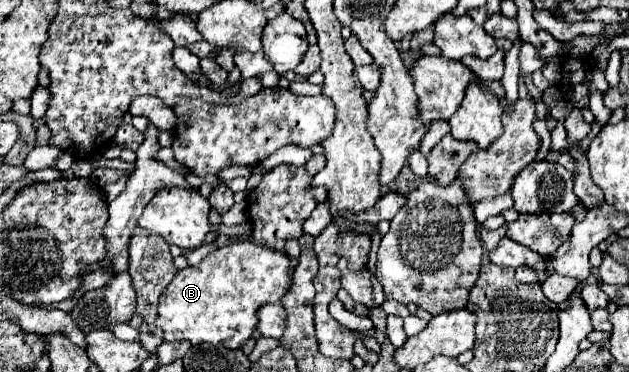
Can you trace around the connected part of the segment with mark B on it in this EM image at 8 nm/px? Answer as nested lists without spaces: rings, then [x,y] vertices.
[[[249,239],[219,247],[213,253],[209,253],[199,265],[177,271],[169,287],[161,293],[155,325],[163,329],[165,341],[189,341],[191,345],[211,343],[225,345],[227,349],[241,349],[259,323],[255,317],[257,309],[263,303],[279,301],[281,295],[285,295],[285,291],[289,289],[289,271],[291,263],[285,253],[273,251],[271,247],[255,245]]]

